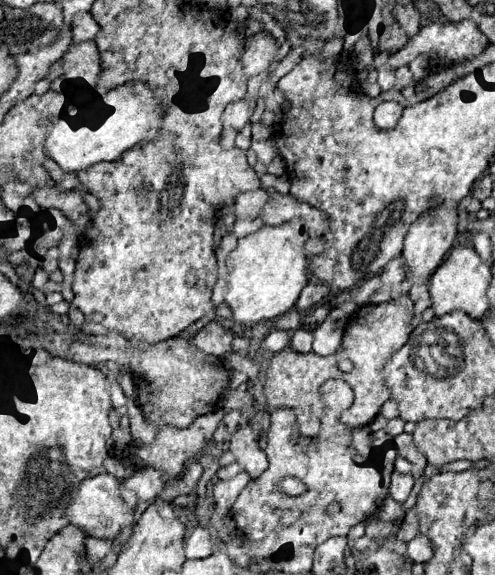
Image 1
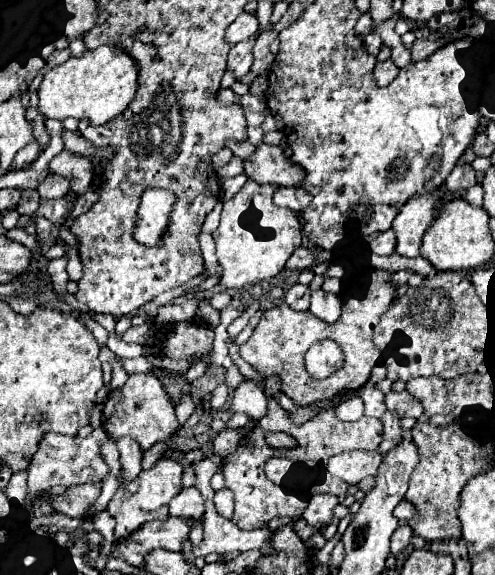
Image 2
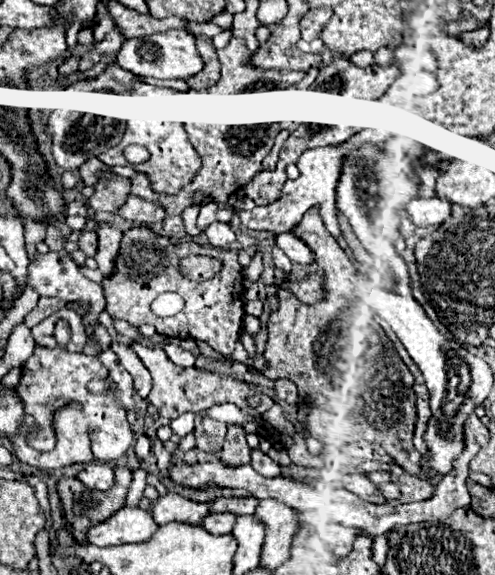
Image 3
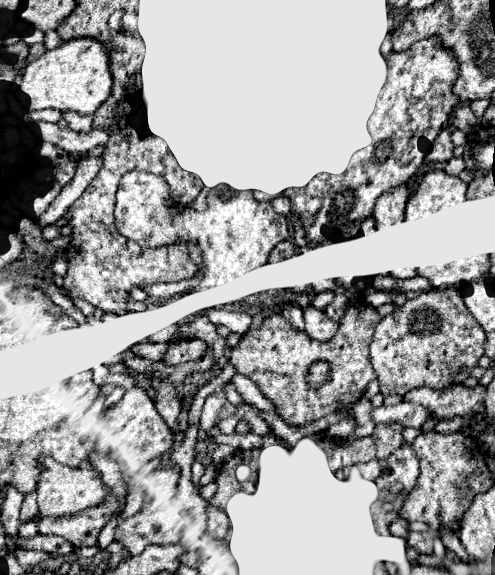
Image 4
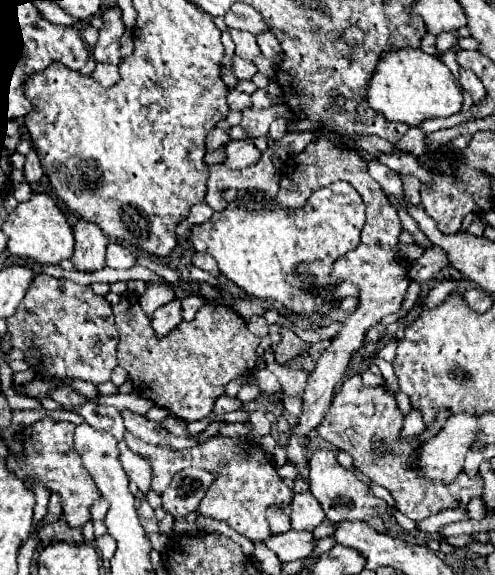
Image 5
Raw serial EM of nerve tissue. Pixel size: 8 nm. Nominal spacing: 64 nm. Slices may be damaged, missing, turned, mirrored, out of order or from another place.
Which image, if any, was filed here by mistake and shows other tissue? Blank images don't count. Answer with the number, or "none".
3

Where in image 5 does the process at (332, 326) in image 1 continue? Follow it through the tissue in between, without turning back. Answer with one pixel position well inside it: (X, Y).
(166, 318)

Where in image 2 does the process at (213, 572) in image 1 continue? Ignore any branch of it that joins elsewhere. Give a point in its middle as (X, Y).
(169, 535)

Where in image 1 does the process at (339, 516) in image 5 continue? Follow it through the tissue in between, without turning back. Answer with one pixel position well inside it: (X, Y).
(158, 545)

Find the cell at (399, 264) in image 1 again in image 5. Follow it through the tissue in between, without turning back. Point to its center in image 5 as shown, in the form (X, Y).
(118, 258)

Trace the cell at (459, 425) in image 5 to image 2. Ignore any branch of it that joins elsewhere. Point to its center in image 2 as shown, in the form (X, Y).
(58, 461)

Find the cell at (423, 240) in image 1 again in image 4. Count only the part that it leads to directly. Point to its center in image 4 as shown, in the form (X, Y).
(389, 212)

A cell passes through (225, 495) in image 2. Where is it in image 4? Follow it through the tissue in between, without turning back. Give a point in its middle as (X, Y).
(218, 521)

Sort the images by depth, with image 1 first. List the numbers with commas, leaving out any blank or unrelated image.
1, 2, 4, 5

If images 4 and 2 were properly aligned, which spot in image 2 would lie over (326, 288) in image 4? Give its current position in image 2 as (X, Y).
(332, 272)

